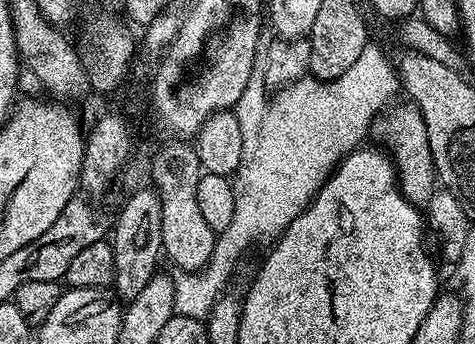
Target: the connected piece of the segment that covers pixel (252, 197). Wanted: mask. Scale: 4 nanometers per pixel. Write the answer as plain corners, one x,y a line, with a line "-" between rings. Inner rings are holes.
376,44
366,47
362,56
358,56
358,60
354,60
354,65
346,68
342,76
329,82
305,76
291,82
289,86
277,89
272,99
264,95
265,87
259,81
249,81
248,87
234,107
236,119
242,127
242,160
231,179
234,216
230,216
230,224
226,224
226,228
217,233
216,247
204,269
179,275
174,288
175,313
201,320
207,319
216,301
225,293
224,285
231,278
240,260
240,253
248,242
254,240
271,243
284,233
285,228
313,202
322,184
336,169
337,163
349,151
363,143
360,141
366,138
365,131
371,127
372,119
395,99
392,97
395,96
396,90
398,94
400,89
397,67
384,55
383,48

